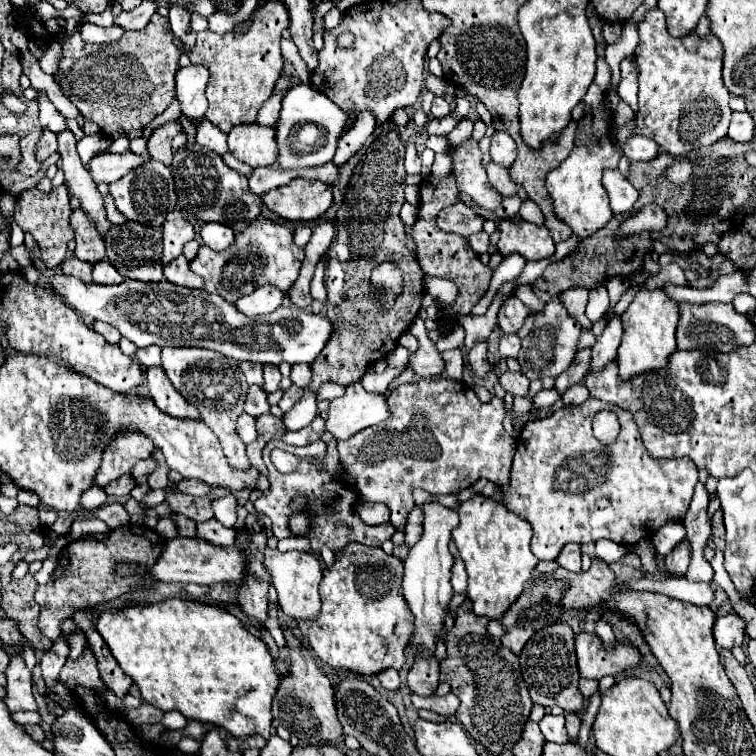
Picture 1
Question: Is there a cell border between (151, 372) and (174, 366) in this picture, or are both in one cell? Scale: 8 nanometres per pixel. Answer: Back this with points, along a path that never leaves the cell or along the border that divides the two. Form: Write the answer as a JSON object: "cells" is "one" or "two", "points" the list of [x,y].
{"cells":"two","points":[[161,365],[175,390],[200,412],[200,419]]}

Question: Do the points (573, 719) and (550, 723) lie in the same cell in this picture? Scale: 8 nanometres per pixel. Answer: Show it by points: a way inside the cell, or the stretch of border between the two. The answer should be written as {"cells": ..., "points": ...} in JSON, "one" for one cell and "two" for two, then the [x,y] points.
{"cells":"two","points":[[564,713],[566,718],[566,731],[567,734],[570,736],[571,741]]}

